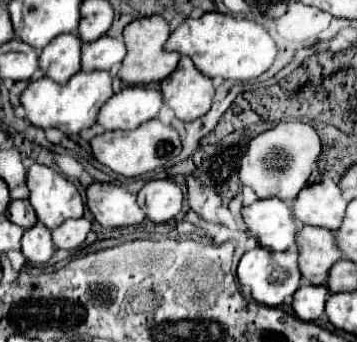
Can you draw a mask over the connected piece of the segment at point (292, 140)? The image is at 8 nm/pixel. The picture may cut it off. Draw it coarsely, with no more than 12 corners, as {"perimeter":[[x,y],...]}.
{"perimeter":[[280,122],[250,140],[240,180],[292,200],[322,146],[312,126]]}

